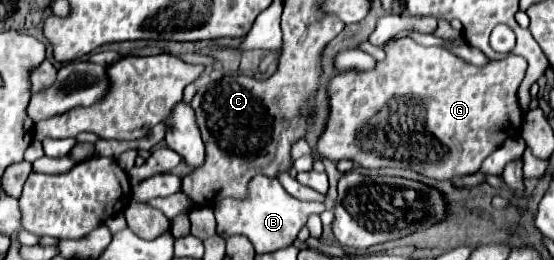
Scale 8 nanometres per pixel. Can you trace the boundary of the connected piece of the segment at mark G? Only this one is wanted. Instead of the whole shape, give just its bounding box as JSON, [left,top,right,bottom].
[293,39,528,179]

